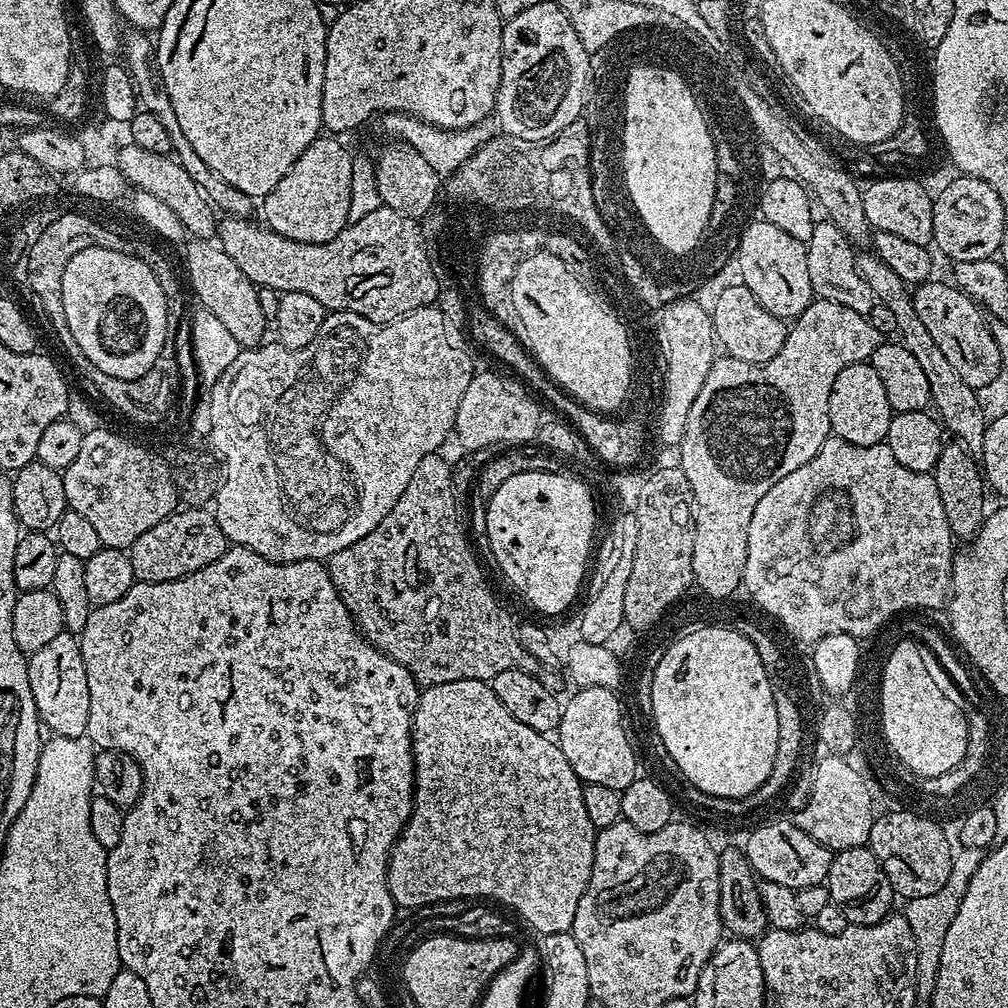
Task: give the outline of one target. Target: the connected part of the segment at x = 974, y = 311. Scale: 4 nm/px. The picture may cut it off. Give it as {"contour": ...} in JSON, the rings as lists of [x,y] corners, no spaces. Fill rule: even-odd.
{"contour":[[[929,278],[922,284],[915,285],[912,292],[912,305],[918,318],[926,325],[930,338],[942,350],[942,355],[958,370],[962,382],[977,390],[984,390],[991,384],[997,383],[1001,375],[1002,354],[999,353],[998,343],[994,334],[985,324],[985,313],[979,304],[967,296],[962,289],[951,282]]]}

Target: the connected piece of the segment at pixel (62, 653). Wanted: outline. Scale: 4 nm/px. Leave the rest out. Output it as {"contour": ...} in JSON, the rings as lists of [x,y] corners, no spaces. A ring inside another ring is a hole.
{"contour":[[[65,630],[46,642],[42,650],[28,656],[30,694],[34,694],[40,723],[52,736],[78,738],[88,731],[90,722],[90,686],[86,686],[86,662],[82,662],[79,639]]]}

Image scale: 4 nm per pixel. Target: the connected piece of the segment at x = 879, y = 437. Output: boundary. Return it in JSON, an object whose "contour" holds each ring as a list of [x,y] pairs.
{"contour":[[[871,363],[851,364],[834,378],[834,390],[830,390],[830,426],[832,436],[845,439],[854,446],[874,446],[887,441],[890,422],[894,413],[886,402],[886,389],[872,369]]]}

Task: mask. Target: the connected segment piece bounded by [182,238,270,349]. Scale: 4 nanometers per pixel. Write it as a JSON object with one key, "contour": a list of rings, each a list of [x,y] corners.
{"contour":[[[192,238],[182,249],[184,260],[188,263],[188,280],[200,299],[199,307],[214,314],[214,318],[218,318],[218,322],[222,322],[222,326],[230,330],[234,342],[238,342],[241,349],[259,348],[265,343],[264,331],[267,328],[269,331],[270,317],[262,314],[256,285],[250,282],[250,278],[246,278],[246,274],[242,274],[242,270],[238,270],[234,258],[230,258],[230,254],[226,254],[226,250],[222,250],[219,243]]]}

